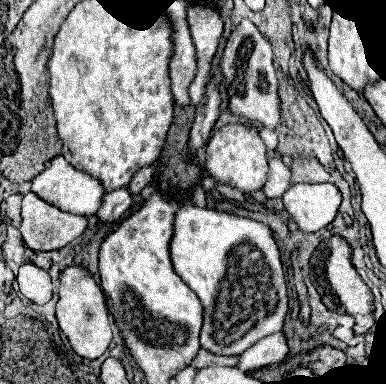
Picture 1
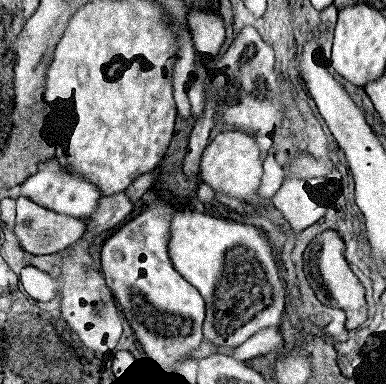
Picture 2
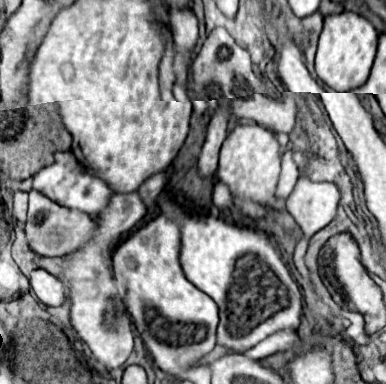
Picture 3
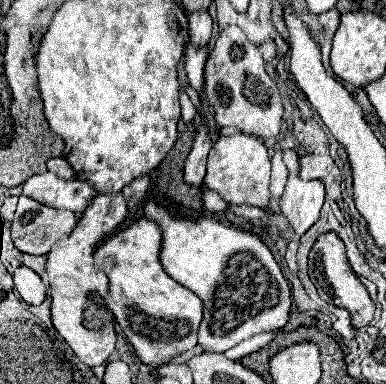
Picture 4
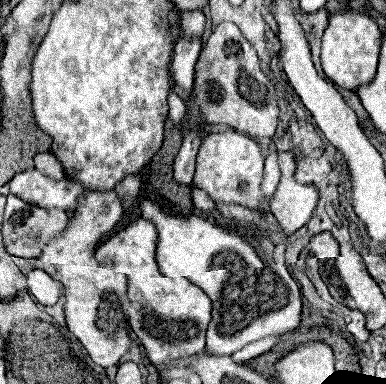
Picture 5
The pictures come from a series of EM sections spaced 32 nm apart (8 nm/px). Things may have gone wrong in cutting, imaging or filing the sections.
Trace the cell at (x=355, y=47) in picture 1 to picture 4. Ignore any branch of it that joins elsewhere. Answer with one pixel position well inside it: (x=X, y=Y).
(x=362, y=45)

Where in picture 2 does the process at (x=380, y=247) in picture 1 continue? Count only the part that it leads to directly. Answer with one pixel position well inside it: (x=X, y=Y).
(x=379, y=192)

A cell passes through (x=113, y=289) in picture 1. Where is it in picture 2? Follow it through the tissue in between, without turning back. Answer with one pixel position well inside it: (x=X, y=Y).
(x=166, y=310)

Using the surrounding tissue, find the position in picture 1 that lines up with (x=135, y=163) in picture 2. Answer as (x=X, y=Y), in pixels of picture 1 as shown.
(x=133, y=157)

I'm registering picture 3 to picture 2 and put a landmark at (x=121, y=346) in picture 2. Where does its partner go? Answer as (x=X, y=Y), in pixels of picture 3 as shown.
(x=132, y=360)

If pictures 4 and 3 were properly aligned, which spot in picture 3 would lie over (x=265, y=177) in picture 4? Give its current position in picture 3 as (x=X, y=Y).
(x=275, y=173)

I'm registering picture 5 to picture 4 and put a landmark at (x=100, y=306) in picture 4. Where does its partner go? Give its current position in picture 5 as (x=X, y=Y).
(x=115, y=307)

